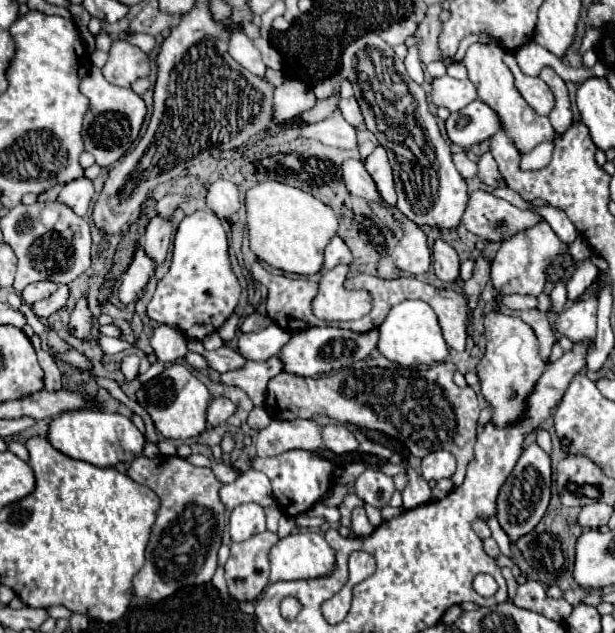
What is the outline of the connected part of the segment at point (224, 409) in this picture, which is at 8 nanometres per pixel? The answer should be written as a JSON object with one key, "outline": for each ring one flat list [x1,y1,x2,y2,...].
{"outline":[[216,398,208,406,208,418,206,420,208,420,208,424,218,426,218,424,224,424,232,416,232,412,236,412,236,404,232,400]]}

